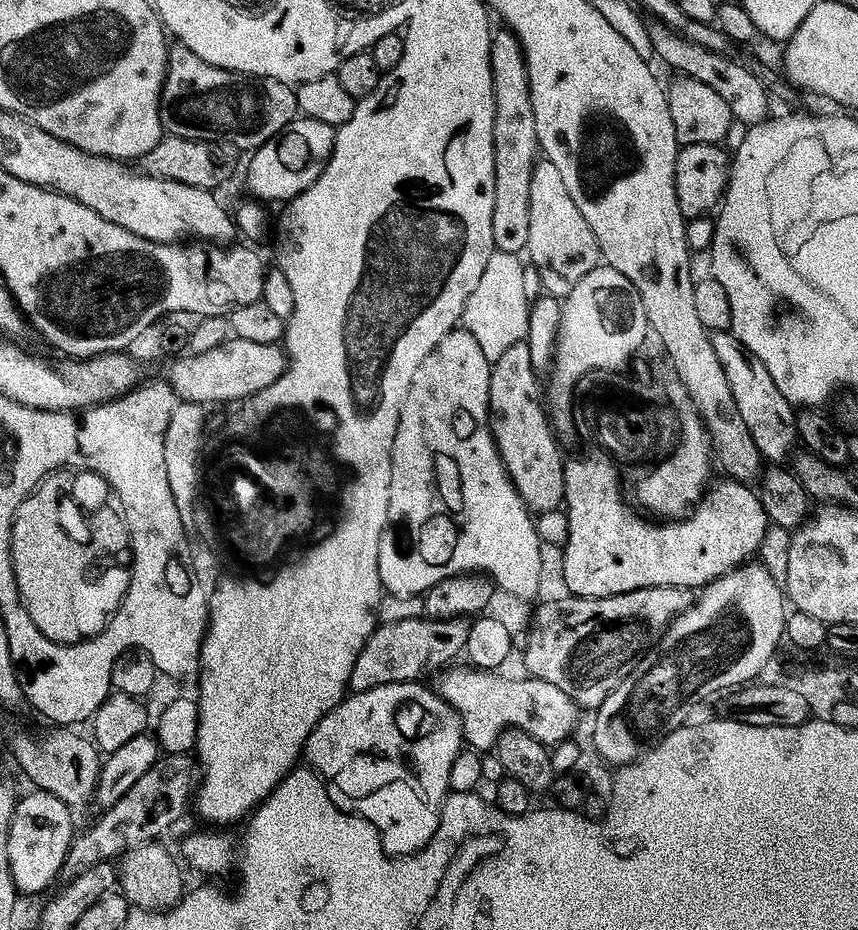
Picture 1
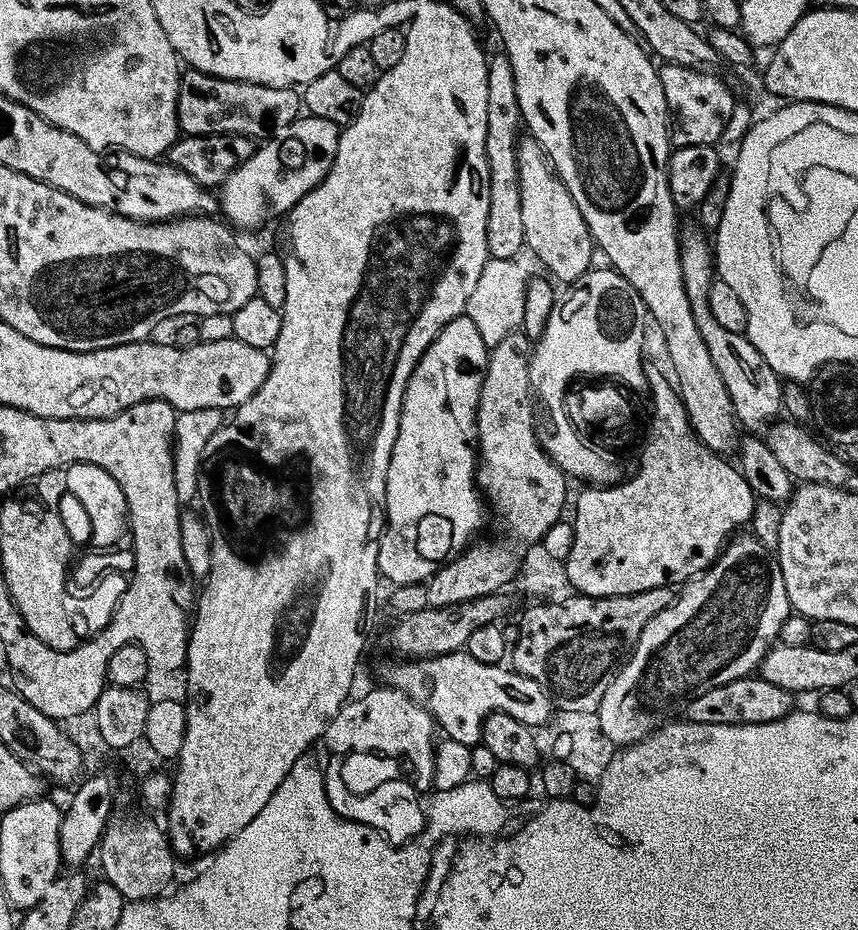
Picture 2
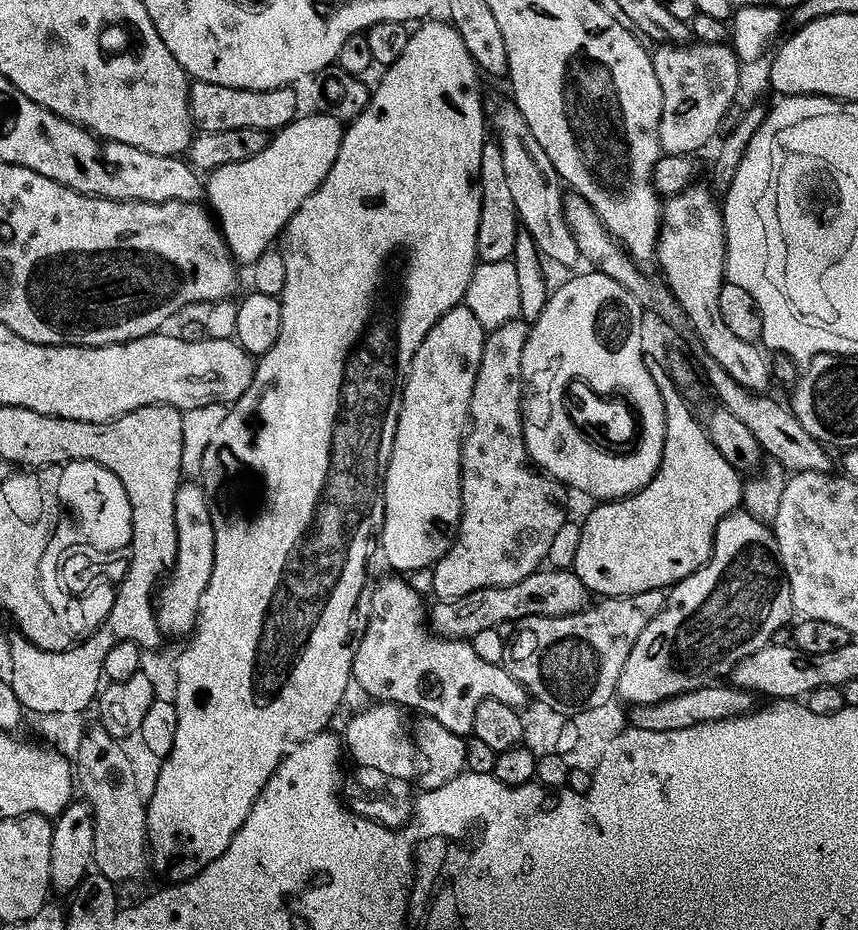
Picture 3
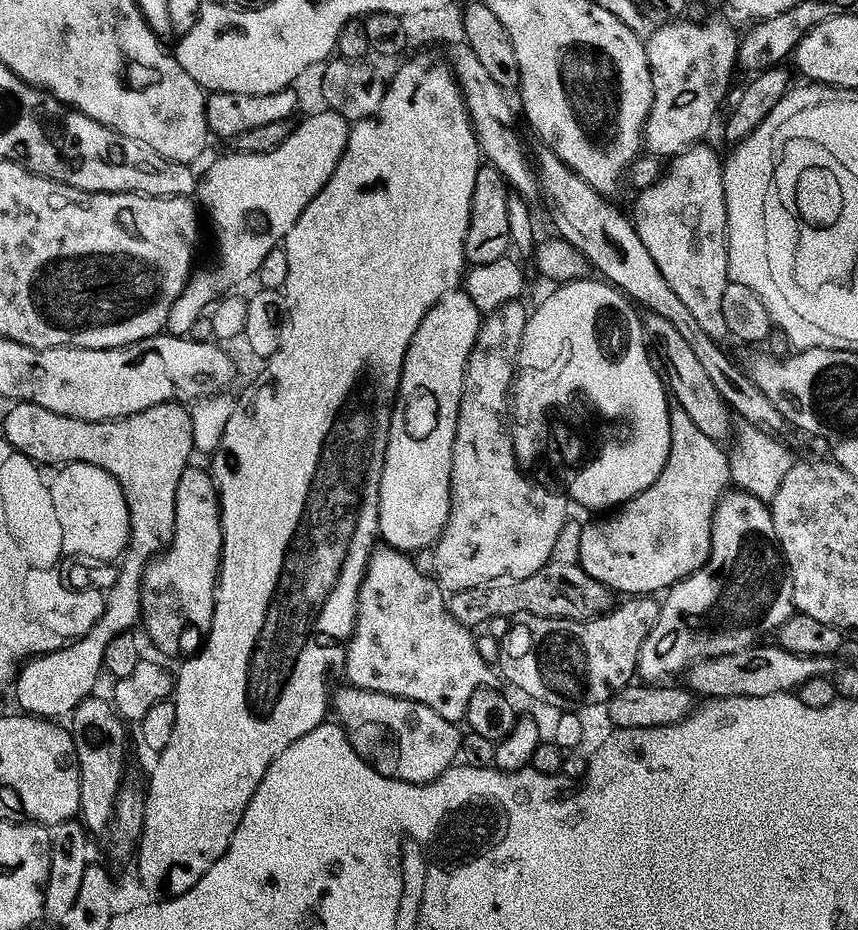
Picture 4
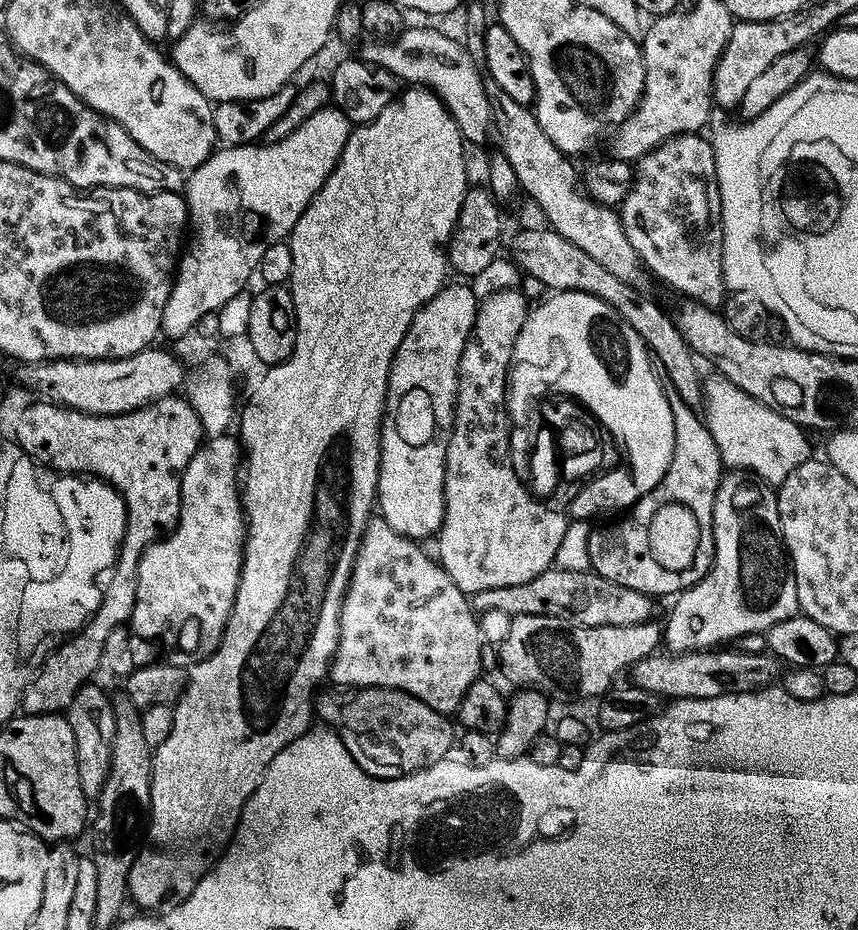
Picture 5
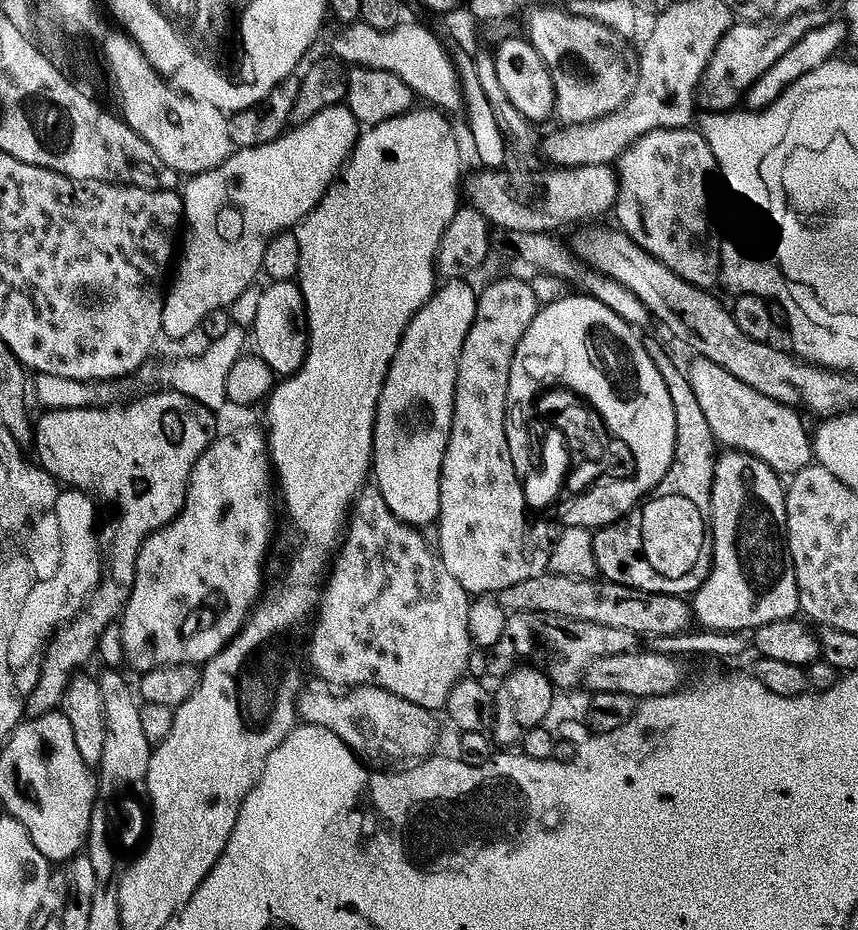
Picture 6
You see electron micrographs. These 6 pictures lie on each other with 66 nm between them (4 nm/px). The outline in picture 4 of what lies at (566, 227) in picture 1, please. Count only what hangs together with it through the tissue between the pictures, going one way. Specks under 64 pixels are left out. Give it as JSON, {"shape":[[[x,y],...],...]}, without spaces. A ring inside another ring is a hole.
{"shape":[[[468,43],[453,44],[450,52],[453,60],[451,63],[454,65],[460,91],[464,93],[464,103],[468,115],[472,118],[472,127],[476,130],[476,140],[480,144],[483,159],[500,171],[504,176],[504,183],[513,193],[523,198],[531,198],[534,194],[536,196],[541,191],[540,182],[529,162],[527,164],[524,161],[524,152],[520,149],[520,136],[516,133],[518,112],[514,104],[512,109],[512,104],[508,101],[509,93],[502,86],[498,86],[494,78],[490,78],[490,73],[482,67],[482,62],[478,62],[478,54],[474,54]]]}

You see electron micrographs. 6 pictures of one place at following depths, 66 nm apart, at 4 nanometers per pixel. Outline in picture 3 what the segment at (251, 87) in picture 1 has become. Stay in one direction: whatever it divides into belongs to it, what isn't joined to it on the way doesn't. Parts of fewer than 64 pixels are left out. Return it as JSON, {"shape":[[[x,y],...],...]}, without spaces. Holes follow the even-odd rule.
{"shape":[[[198,80],[191,85],[188,91],[188,106],[192,109],[193,125],[206,132],[257,128],[271,133],[273,130],[286,127],[291,120],[296,119],[298,115],[296,90],[292,86],[270,90],[246,90],[245,88],[207,84]]]}

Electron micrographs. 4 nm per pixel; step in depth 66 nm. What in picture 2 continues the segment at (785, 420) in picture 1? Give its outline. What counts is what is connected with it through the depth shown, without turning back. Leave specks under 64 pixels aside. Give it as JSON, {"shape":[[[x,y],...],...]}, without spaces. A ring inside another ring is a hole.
{"shape":[[[693,228],[693,232],[685,231],[680,241],[682,278],[686,294],[690,298],[690,310],[694,310],[694,322],[698,325],[698,332],[702,334],[702,342],[706,342],[706,350],[710,350],[714,366],[718,366],[718,374],[722,374],[722,382],[726,382],[730,402],[734,402],[737,421],[743,427],[745,424],[749,433],[760,434],[781,415],[782,380],[770,366],[770,362],[766,362],[766,358],[762,358],[762,354],[748,341],[744,332],[725,330],[718,326],[714,314],[710,314],[710,290],[714,283],[714,248],[703,228]]]}

